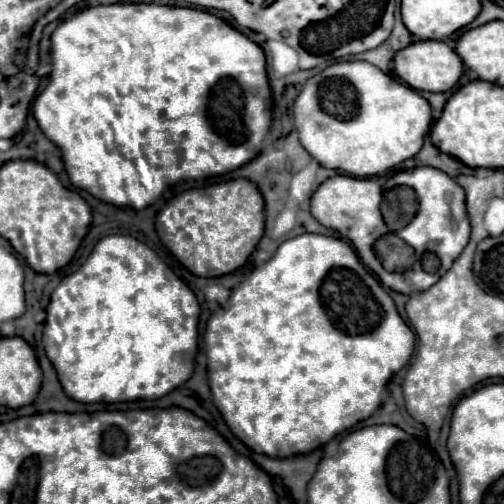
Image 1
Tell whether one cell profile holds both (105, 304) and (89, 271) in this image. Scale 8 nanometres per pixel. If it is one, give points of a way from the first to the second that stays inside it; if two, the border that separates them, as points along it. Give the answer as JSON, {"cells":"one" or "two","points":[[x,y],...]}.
{"cells":"one","points":[[117,276],[112,263]]}

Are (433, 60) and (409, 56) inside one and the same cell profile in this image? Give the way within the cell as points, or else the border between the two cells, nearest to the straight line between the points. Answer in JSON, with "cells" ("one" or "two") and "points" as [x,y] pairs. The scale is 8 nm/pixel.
{"cells":"one","points":[[425,56]]}

